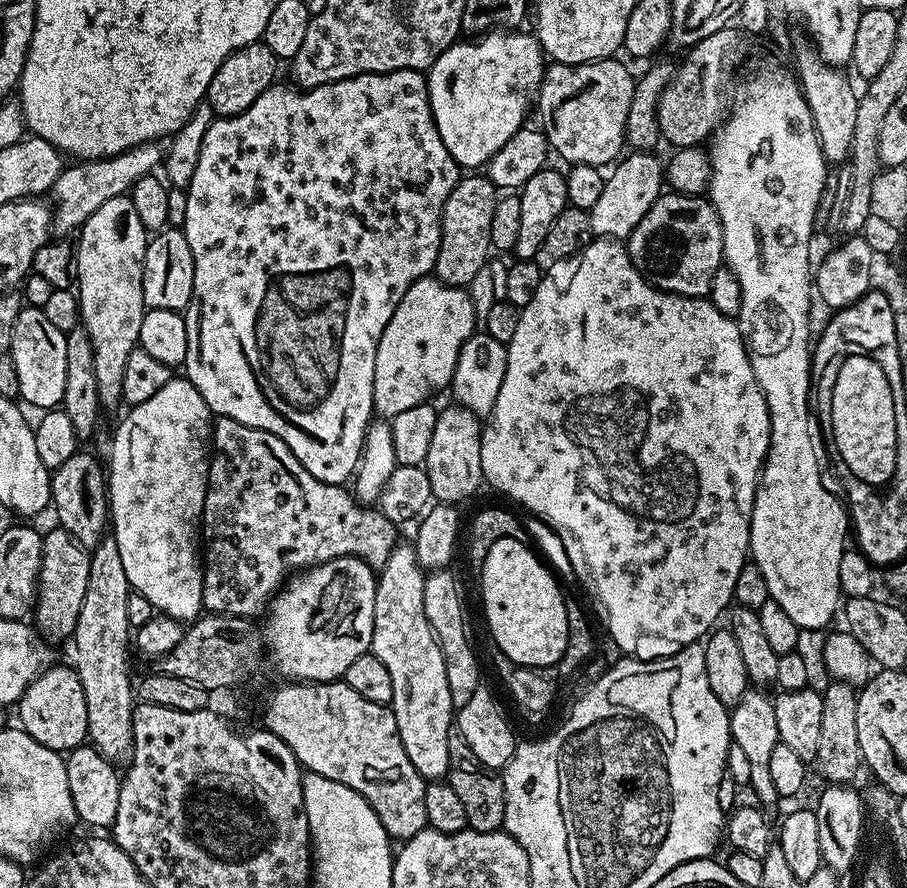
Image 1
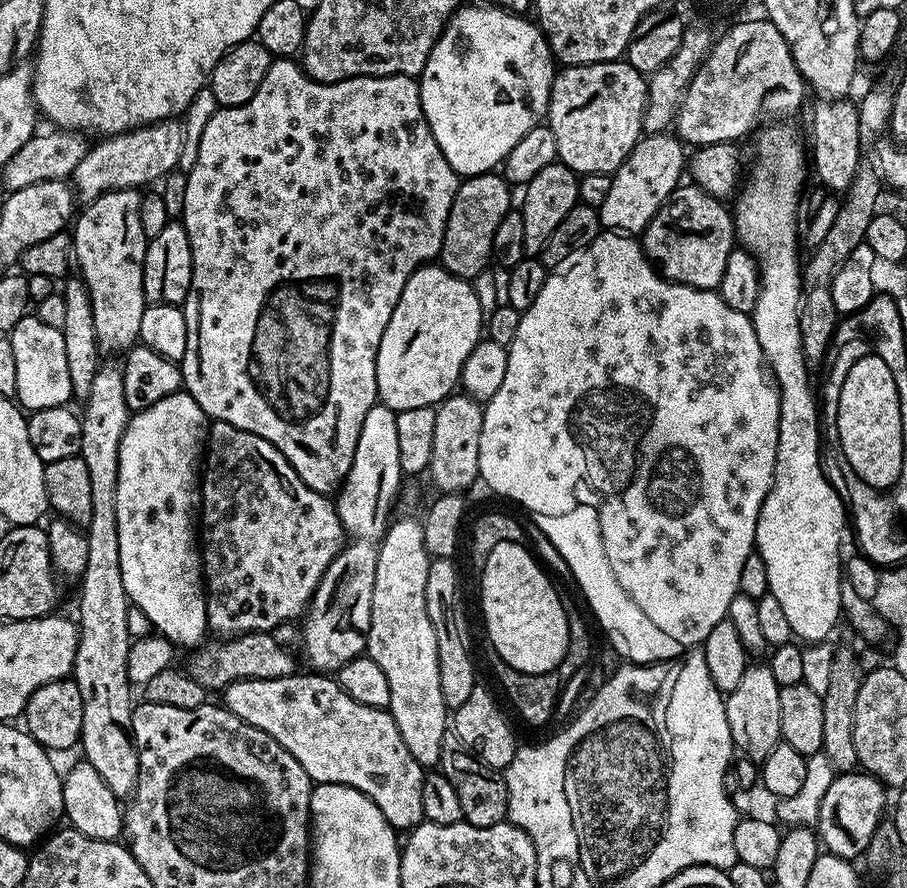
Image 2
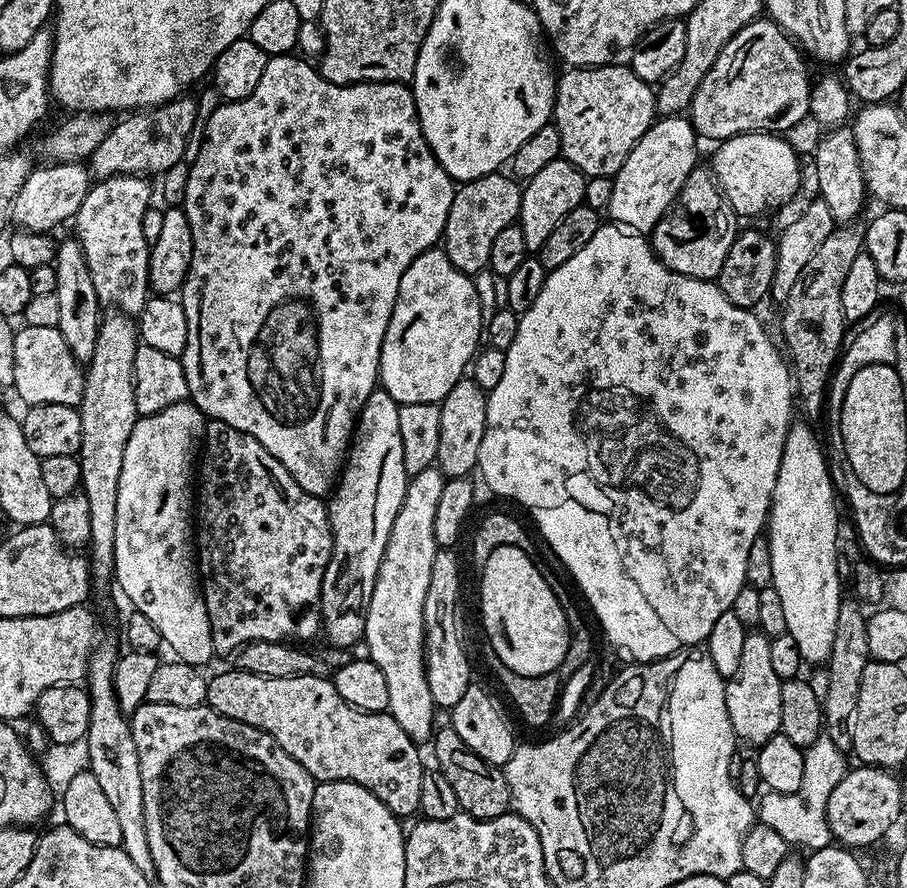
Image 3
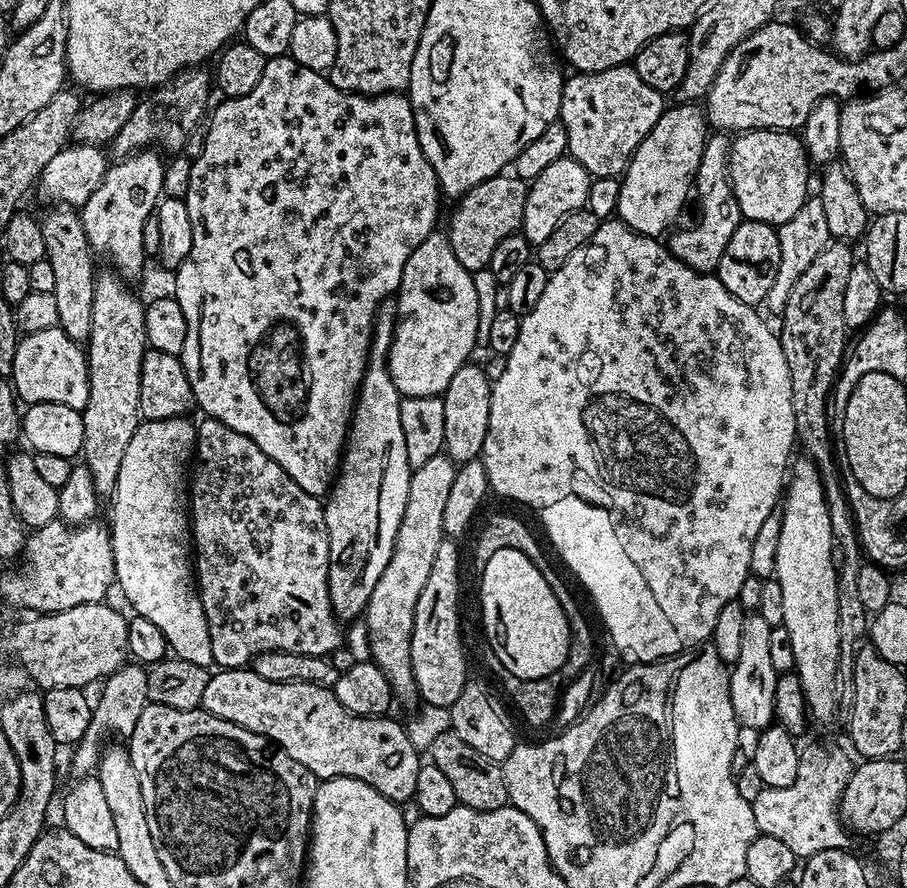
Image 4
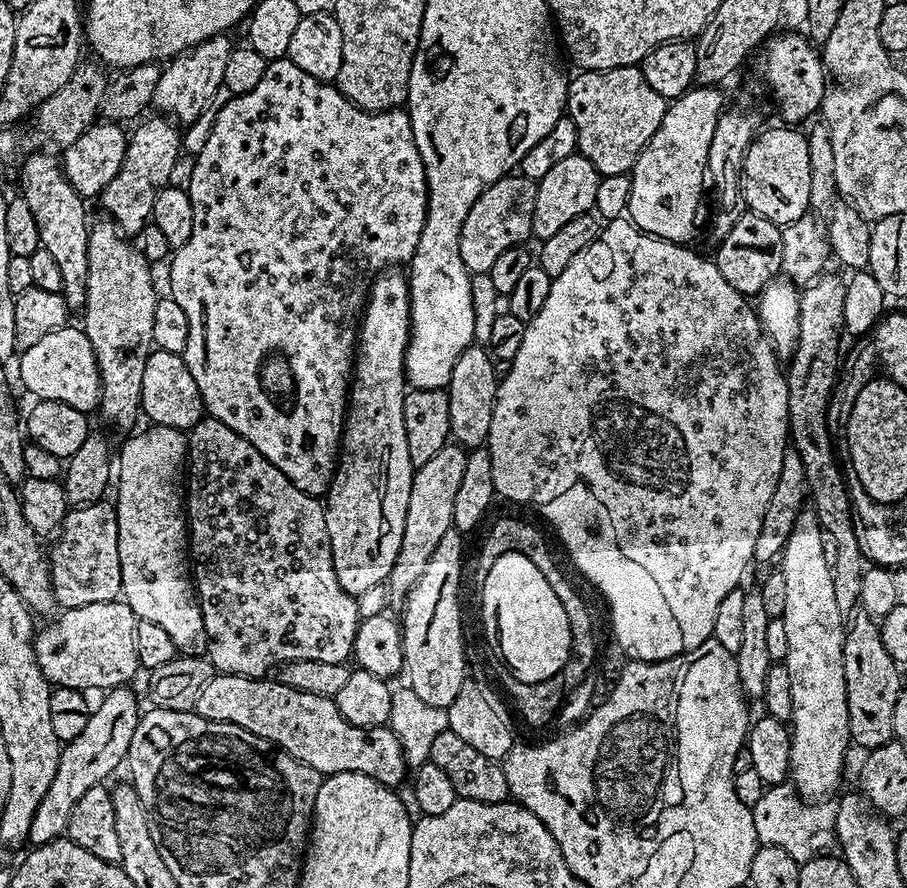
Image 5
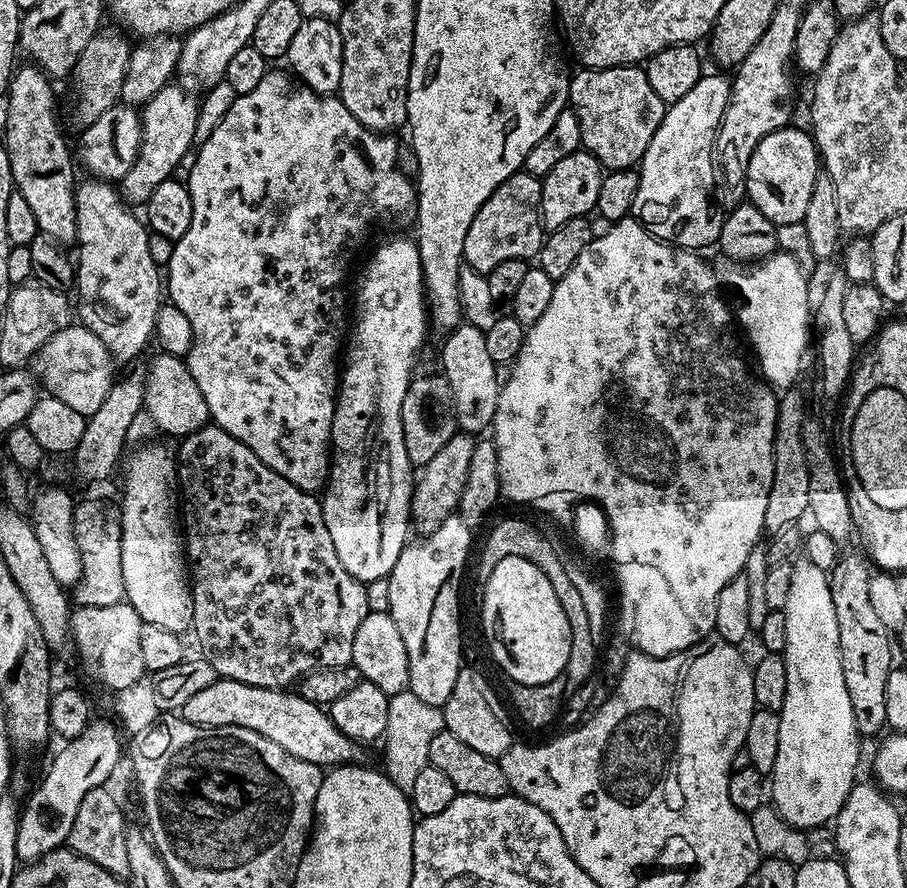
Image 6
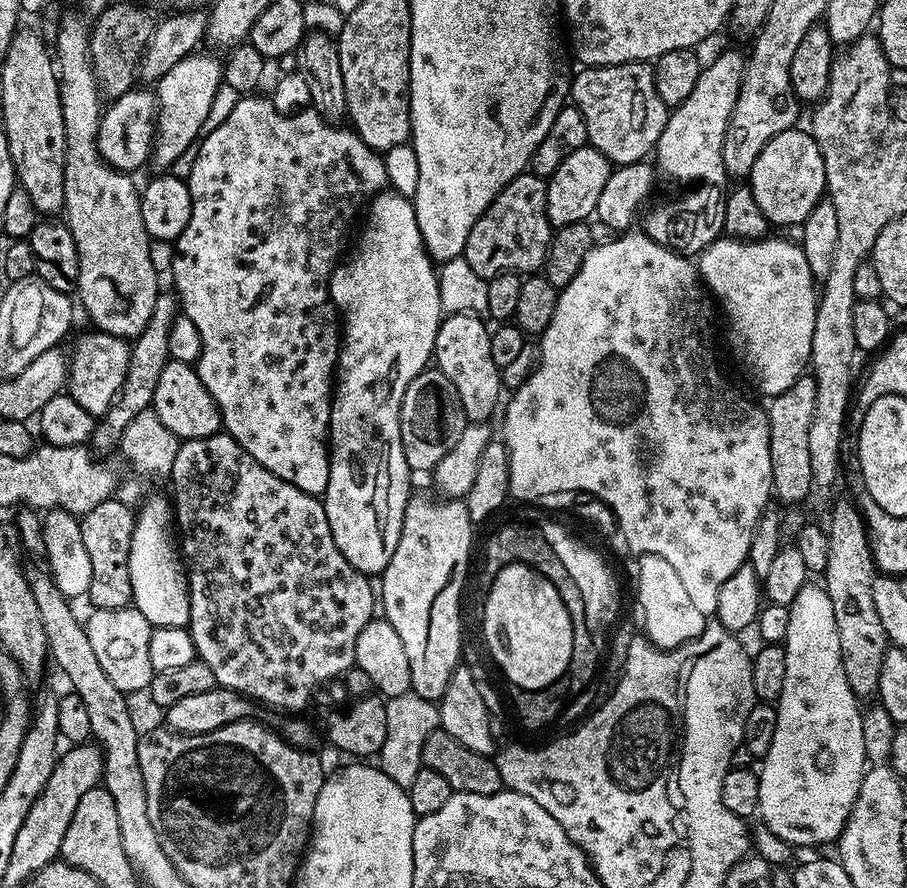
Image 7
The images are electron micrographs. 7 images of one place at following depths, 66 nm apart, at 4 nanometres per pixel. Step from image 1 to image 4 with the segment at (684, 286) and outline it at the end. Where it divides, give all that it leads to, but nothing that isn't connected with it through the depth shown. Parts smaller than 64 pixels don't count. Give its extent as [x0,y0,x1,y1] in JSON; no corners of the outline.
[666,134,742,273]

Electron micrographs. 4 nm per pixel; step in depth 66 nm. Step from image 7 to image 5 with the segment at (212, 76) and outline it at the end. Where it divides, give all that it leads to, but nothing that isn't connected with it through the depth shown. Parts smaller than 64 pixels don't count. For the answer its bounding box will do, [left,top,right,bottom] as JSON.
[98,114,182,238]

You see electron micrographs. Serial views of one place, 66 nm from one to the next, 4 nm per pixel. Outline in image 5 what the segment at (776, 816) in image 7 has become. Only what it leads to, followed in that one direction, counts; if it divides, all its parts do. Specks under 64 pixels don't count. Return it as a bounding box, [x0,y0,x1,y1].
[778,511,850,802]

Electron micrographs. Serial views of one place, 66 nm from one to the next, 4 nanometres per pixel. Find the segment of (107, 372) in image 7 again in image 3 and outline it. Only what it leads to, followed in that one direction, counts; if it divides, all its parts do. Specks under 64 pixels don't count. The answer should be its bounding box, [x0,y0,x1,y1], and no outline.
[14,324,84,405]

